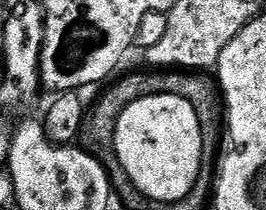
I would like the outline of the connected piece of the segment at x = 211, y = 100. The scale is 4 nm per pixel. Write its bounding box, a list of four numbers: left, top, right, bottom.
[78,68,226,172]

